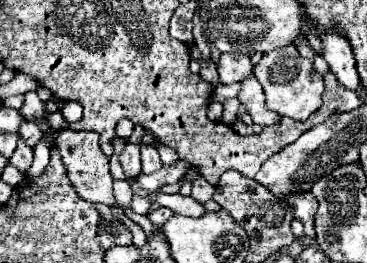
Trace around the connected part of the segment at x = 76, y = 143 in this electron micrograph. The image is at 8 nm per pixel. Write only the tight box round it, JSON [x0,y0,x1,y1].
[56,129,160,237]

